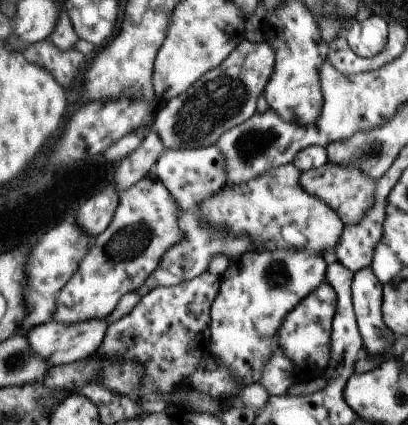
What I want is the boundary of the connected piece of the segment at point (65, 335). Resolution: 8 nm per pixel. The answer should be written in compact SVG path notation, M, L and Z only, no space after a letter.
M48 320L46 323L34 325L24 333L26 343L30 347L30 353L42 357L46 363L50 365L76 363L95 353L102 343L104 329L106 328L105 321L90 320L87 322L62 325L56 321Z

